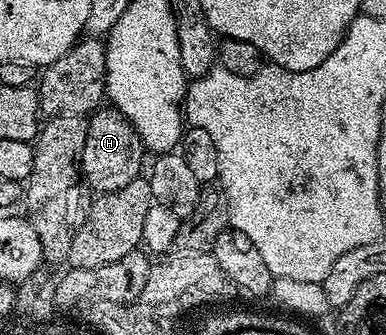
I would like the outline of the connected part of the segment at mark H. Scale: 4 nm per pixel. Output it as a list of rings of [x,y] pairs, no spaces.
[[[98,108],[88,115],[87,140],[83,140],[81,153],[81,176],[90,191],[110,194],[131,184],[131,180],[142,177],[141,161],[145,157],[147,151],[141,143],[139,132],[119,111]]]

